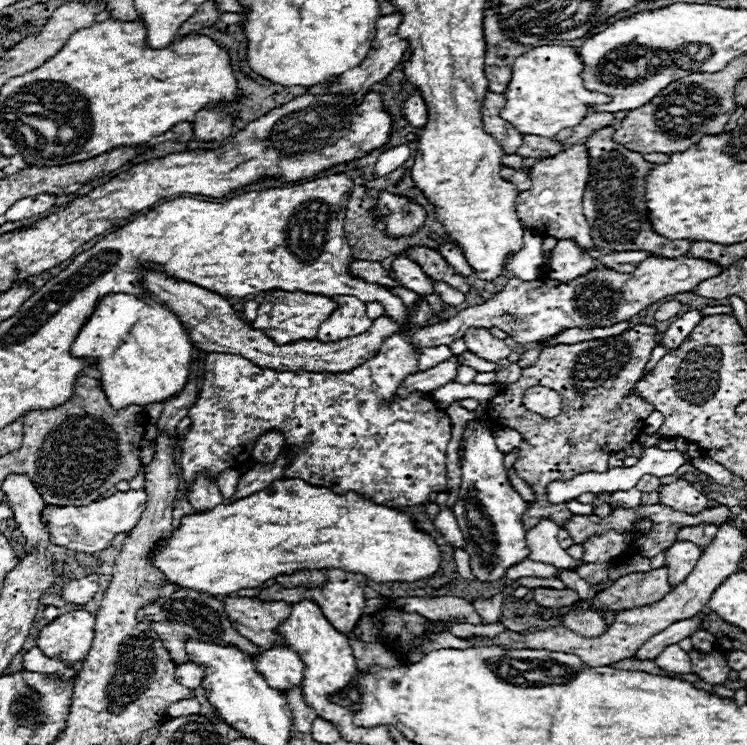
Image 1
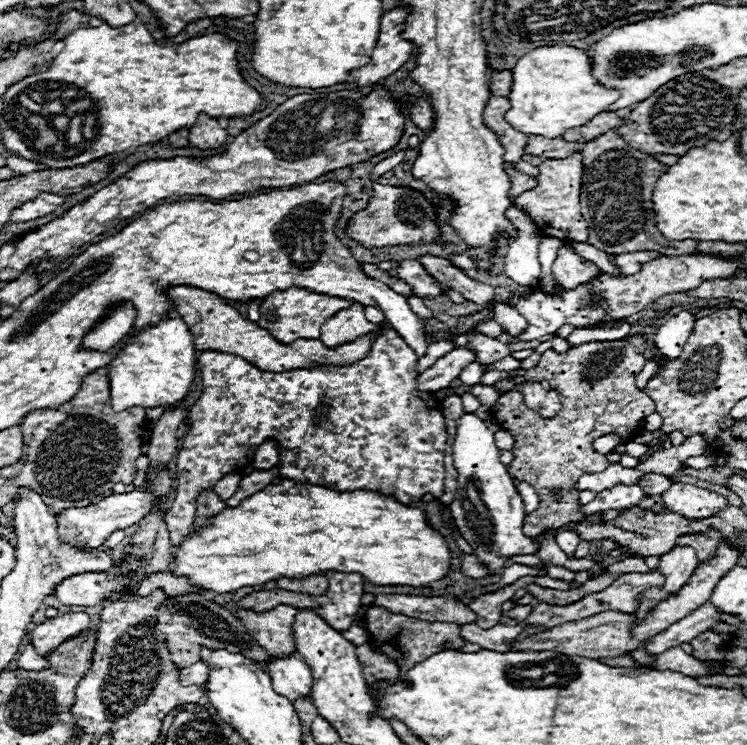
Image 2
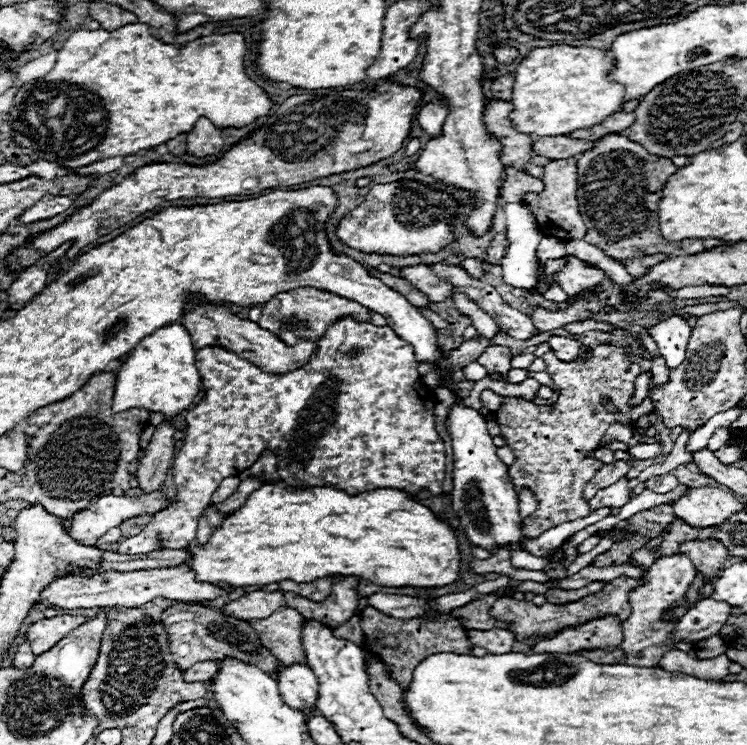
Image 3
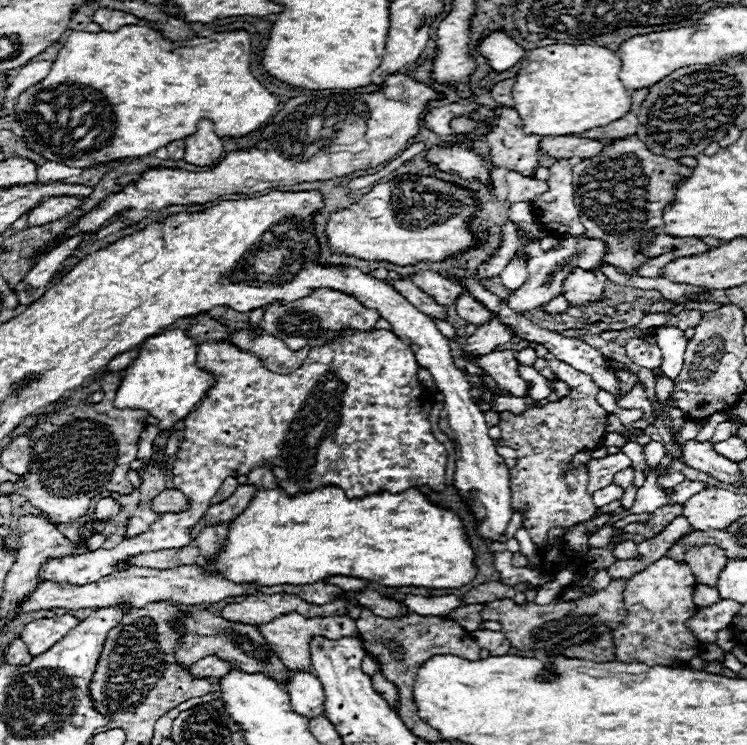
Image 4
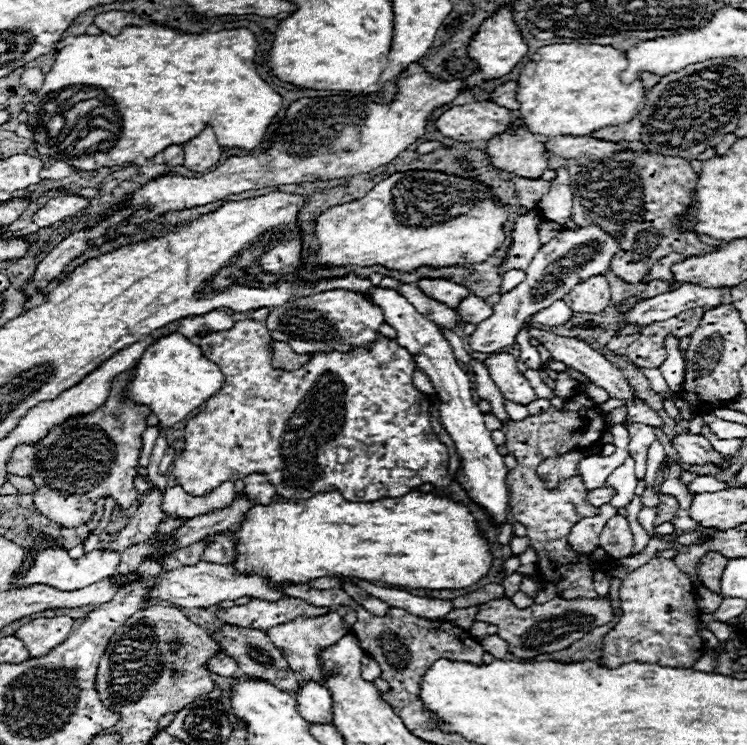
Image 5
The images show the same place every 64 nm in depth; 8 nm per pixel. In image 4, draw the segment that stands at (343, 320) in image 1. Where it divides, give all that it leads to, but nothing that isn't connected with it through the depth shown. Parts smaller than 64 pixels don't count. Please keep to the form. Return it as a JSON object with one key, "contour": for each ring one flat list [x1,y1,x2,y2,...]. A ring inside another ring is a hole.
{"contour":[[344,330,338,340,326,346,312,348,306,364,292,374,274,374,264,368,262,360,252,352,244,352,230,344,228,340,208,340,198,346,198,362,206,370,214,372,216,382,208,392,208,398,200,402,192,414,188,414,184,442,176,454,172,478,174,486,182,490,190,500,192,508,182,514,162,514,156,524,150,526,148,532,132,538,122,540,116,548,104,550,98,548,94,552,86,552,82,556,64,556,48,560,38,578,60,582,60,584,74,584,84,586,90,582,100,580,116,572,120,560,130,554,142,554,150,550,166,550,166,548,180,548,190,544,190,528,204,516,208,510,210,498,216,494,220,484,232,476,244,476,252,468,268,466,278,486,288,496,300,496,314,492,324,486,336,486,352,498,364,498,370,494,390,492,400,494,410,488,430,486,432,490,440,492,446,488,446,450,444,446,432,436,429,412,433,404,433,395,420,386,418,382,418,362,412,350,400,342,394,332,388,330,372,330,368,334,360,334,354,330]]}

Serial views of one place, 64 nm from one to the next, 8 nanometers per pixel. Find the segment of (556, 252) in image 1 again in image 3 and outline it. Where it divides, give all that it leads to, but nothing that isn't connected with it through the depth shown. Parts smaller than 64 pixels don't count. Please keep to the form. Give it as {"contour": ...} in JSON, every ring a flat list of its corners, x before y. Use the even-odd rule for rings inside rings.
{"contour":[[572,258,568,266,558,274,558,284,568,294,568,298,578,296,582,290,594,290,604,280,606,274,600,268,590,266,578,258]]}

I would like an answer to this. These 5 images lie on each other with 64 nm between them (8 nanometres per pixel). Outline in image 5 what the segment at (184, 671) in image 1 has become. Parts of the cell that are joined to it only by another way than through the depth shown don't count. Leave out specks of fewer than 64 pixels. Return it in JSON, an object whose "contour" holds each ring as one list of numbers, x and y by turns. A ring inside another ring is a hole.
{"contour":[[216,654,212,662,208,662,208,668,218,676,236,676,238,674,238,664,234,662,234,658,226,654]]}

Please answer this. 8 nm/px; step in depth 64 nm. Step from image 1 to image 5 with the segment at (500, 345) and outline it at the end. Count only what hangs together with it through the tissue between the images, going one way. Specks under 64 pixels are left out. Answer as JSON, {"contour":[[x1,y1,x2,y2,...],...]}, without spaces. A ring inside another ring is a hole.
{"contour":[[494,354,484,362,484,366,488,368,494,384,498,386,498,390,502,392,506,400,522,404,522,406,538,400,528,380,518,374,516,360,512,354]]}

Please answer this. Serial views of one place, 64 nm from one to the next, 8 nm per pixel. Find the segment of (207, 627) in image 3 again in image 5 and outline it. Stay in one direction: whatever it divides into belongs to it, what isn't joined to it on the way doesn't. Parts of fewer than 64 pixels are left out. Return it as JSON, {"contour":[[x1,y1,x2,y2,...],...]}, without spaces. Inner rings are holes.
{"contour":[[222,626,222,630,216,634,216,642,222,644,224,654,232,654,232,658,236,658,242,674,246,674,250,678,268,680,272,686,276,686,278,690,284,690,284,692,294,692,294,694,298,692,300,680,298,680,296,672,288,666,286,658,272,644,272,640,268,638,266,632,262,632,262,630,244,630,244,628,236,628,236,626]]}

